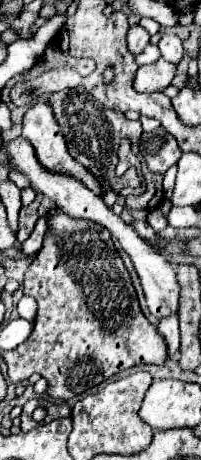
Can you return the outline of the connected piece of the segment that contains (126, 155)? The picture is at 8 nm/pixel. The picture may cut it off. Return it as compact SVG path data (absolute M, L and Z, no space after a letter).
M124 140L122 144L120 144L120 150L118 150L118 156L120 156L120 162L118 162L118 168L116 168L116 176L122 176L128 168L140 168L140 160L132 154L132 150L130 150L130 142L128 140Z

